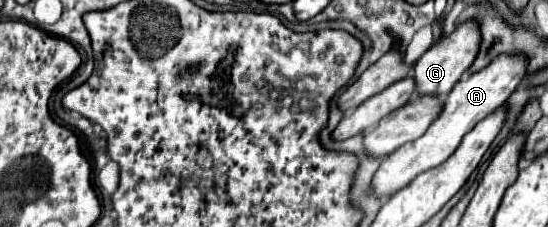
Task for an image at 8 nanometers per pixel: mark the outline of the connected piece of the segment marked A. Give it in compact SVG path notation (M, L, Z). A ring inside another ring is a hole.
M501 54L489 66L485 66L479 72L475 72L473 76L471 74L463 76L455 84L455 88L449 92L449 96L443 100L443 108L441 108L439 116L431 122L429 130L419 140L407 142L405 146L395 150L387 160L383 160L383 164L379 166L379 170L375 172L373 180L371 180L369 194L375 196L377 200L385 202L395 192L399 192L399 188L405 188L407 184L411 184L411 180L415 180L415 176L419 176L421 172L431 170L431 168L439 166L441 162L445 162L457 150L457 146L461 144L463 136L469 130L473 130L479 120L487 118L501 104L505 104L509 94L521 82L521 78L525 74L525 66L527 66L527 58L525 56Z

